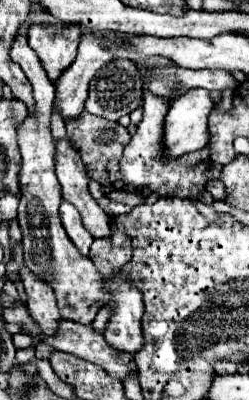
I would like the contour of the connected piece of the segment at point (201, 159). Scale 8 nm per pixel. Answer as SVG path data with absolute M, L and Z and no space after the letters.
M144 93L144 117L138 125L136 135L124 149L124 157L120 161L120 171L124 177L124 183L134 189L150 187L160 197L192 197L198 199L198 195L206 189L206 175L204 171L210 165L210 153L208 147L202 151L196 151L194 155L182 155L174 161L164 161L162 155L162 125L168 111L168 103L164 103L162 97L156 97L152 93Z

